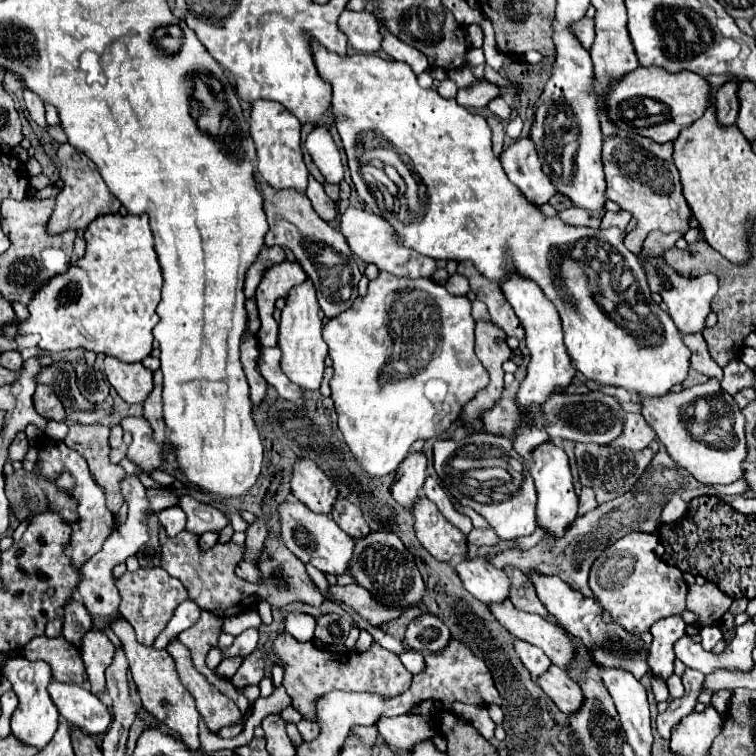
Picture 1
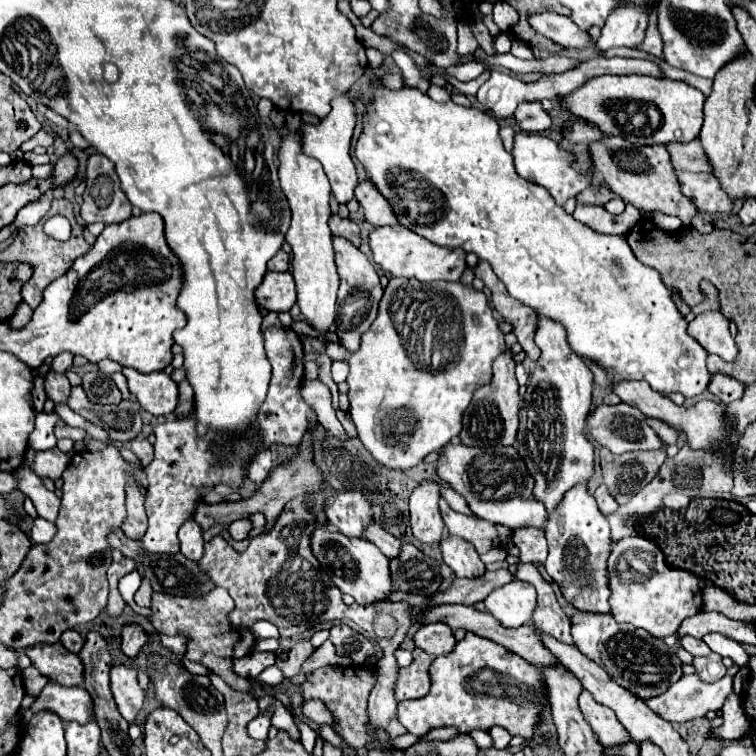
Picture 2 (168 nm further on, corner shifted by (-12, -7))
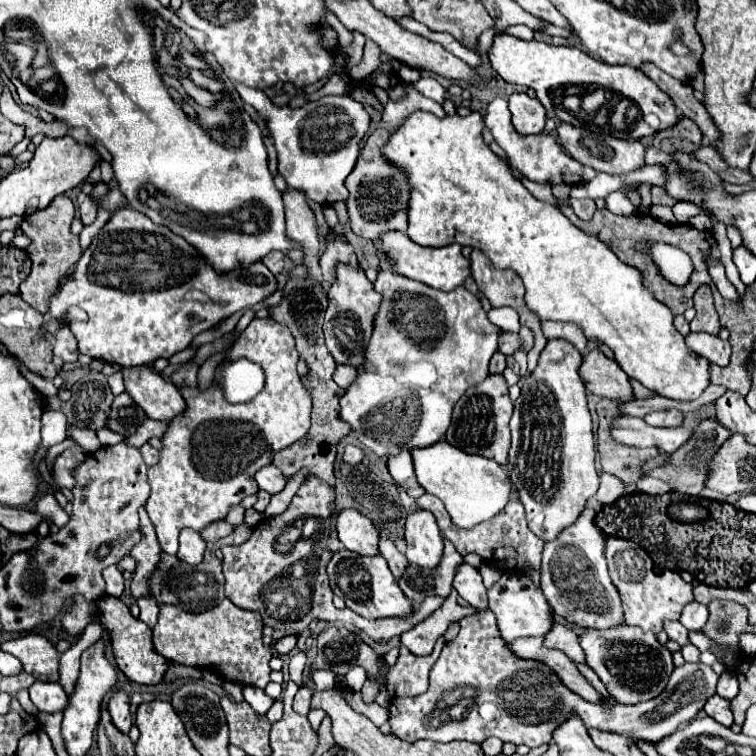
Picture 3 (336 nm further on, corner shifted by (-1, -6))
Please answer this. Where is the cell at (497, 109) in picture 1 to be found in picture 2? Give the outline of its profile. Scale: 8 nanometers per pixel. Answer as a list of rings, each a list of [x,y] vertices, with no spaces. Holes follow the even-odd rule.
[[[524,102],[524,104],[520,104],[516,108],[516,112],[514,112],[514,120],[516,120],[518,128],[524,130],[524,132],[544,132],[552,124],[550,116],[544,112],[540,102]]]

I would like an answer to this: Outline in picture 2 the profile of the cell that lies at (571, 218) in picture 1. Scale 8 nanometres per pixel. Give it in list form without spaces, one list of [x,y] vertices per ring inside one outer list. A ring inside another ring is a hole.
[[[578,202],[572,216],[596,232],[620,234],[620,236],[624,236],[624,232],[628,232],[628,228],[632,228],[632,224],[636,224],[640,220],[640,214],[632,204],[628,204],[622,214],[614,216],[614,214],[606,212],[604,206],[592,206],[592,204]]]

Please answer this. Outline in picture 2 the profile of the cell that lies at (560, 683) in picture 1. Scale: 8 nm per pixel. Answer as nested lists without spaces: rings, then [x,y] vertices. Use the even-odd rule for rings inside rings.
[[[588,690],[580,694],[580,710],[604,746],[622,746],[632,742],[632,736],[628,736],[626,728],[616,720],[614,712],[598,704]]]

